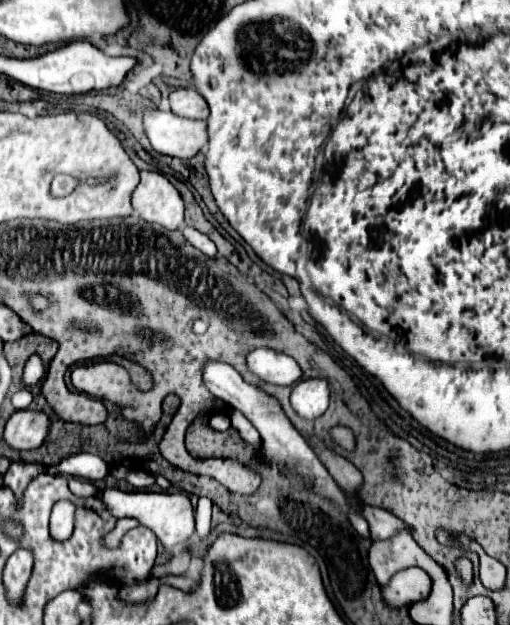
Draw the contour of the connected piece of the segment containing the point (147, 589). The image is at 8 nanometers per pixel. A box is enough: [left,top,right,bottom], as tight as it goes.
[118,578,160,604]

